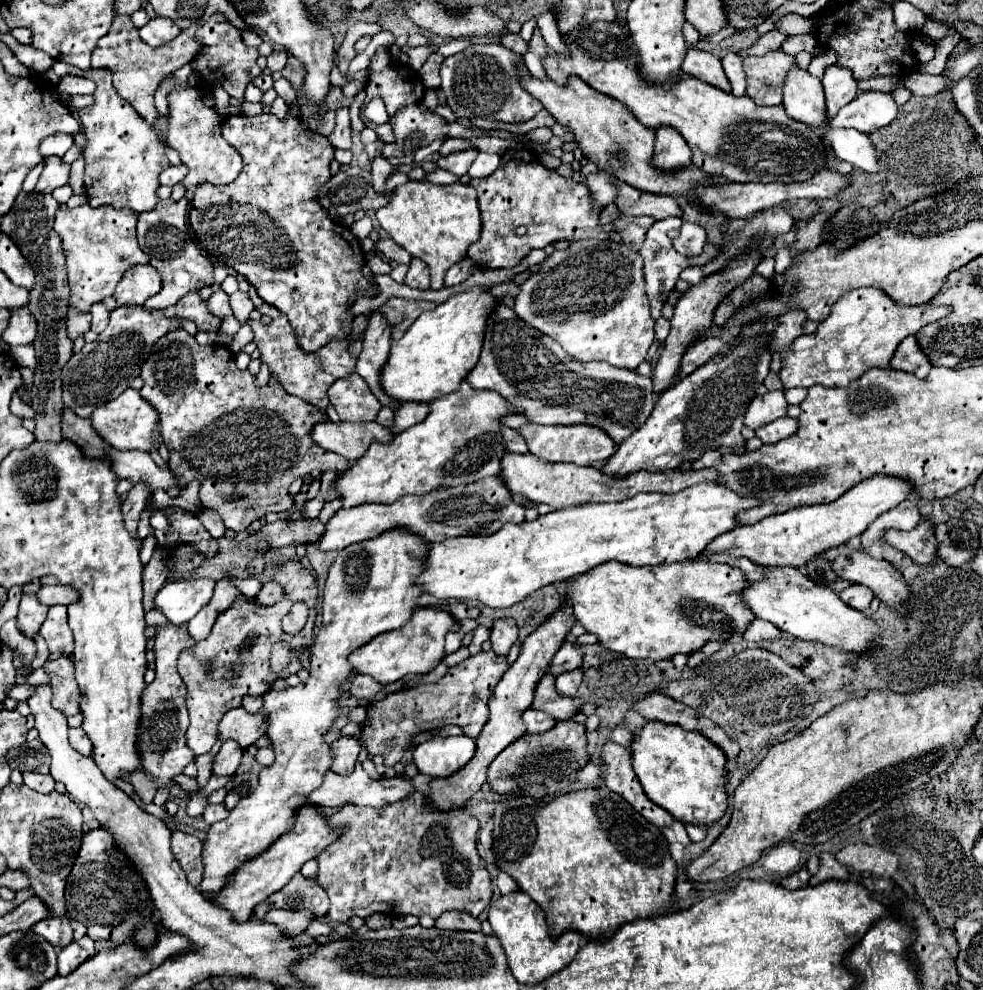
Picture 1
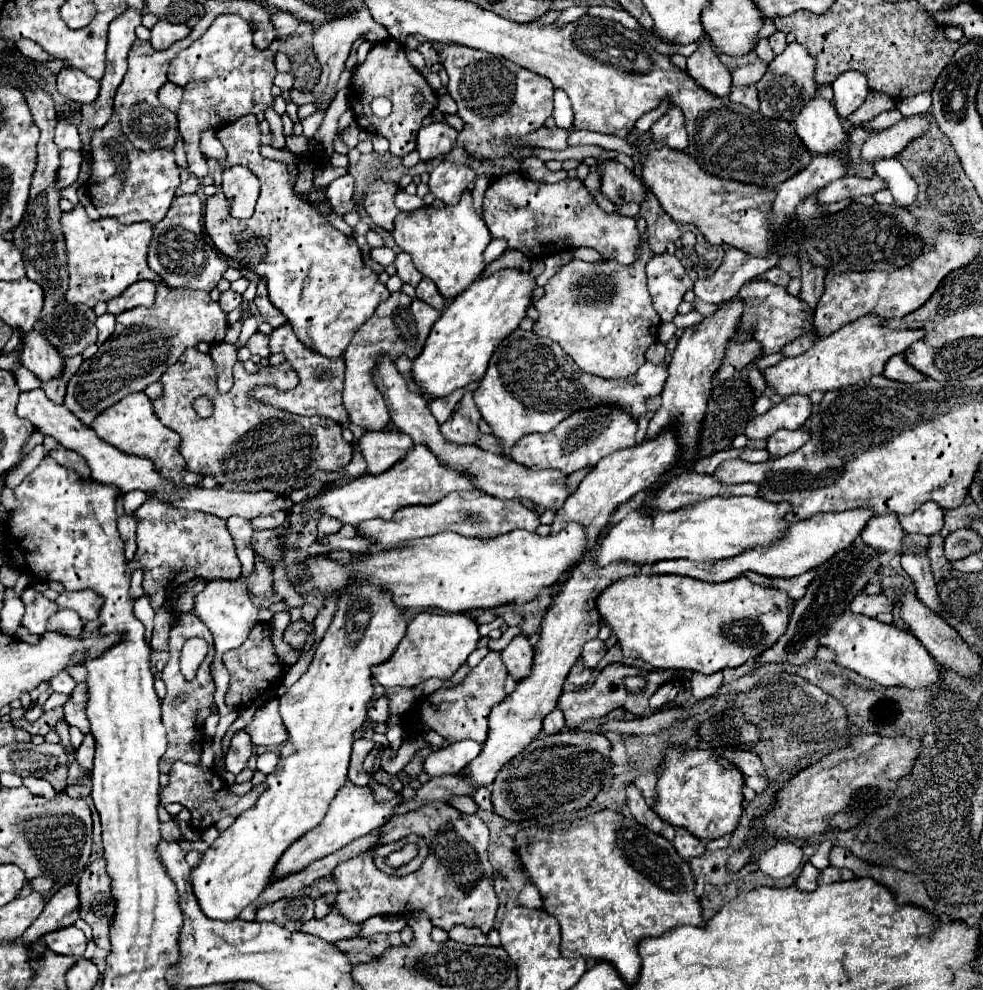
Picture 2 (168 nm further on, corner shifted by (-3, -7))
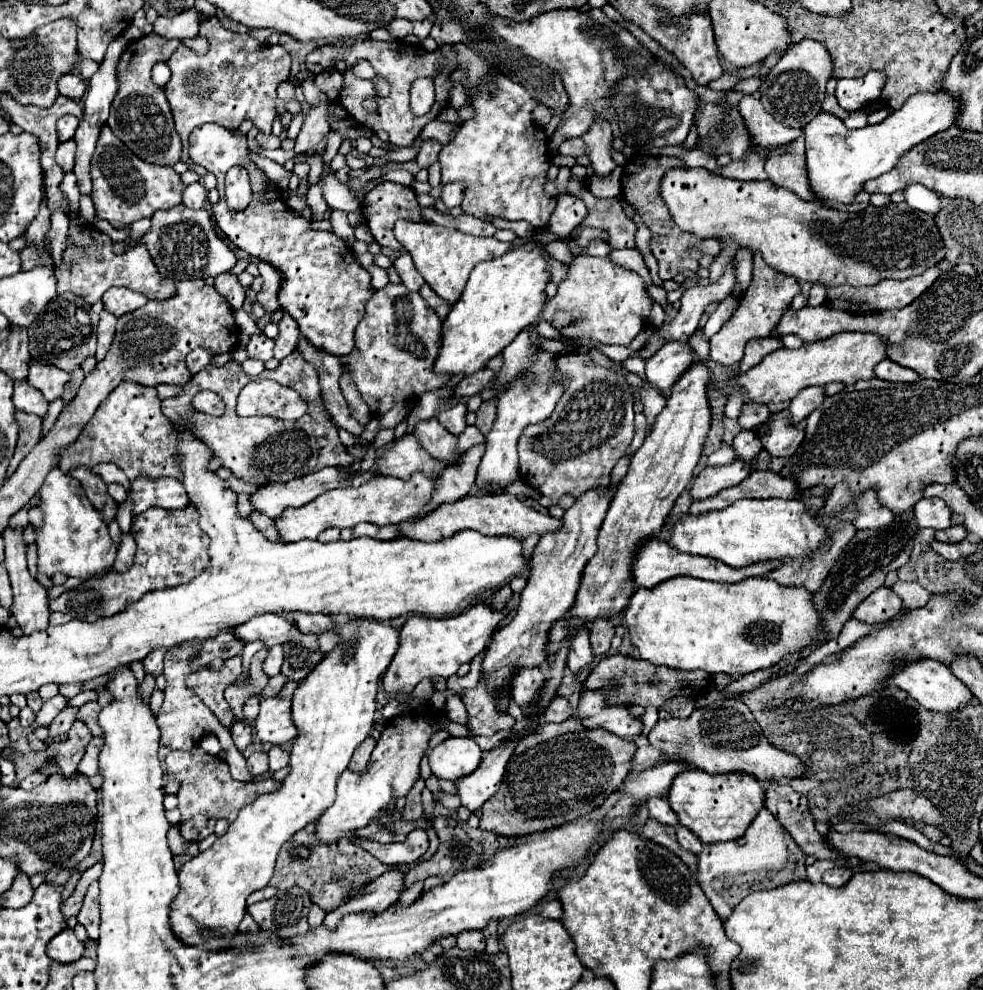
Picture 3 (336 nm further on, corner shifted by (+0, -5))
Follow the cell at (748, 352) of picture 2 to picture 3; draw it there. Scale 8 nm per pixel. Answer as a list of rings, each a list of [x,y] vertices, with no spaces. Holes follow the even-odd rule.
[[[771,336],[769,338],[753,338],[745,348],[745,356],[739,364],[739,370],[743,370],[743,372],[749,370],[751,366],[759,364],[767,354],[771,354],[779,348],[783,348],[783,342],[779,338],[771,338]]]

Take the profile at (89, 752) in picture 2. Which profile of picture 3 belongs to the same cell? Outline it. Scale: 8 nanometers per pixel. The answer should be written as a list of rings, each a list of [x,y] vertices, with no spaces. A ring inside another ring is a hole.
[[[93,738],[93,740],[89,742],[87,752],[85,752],[85,756],[83,756],[81,764],[79,764],[81,774],[85,774],[85,776],[95,776],[95,774],[99,774],[99,762],[97,762],[97,758],[99,758],[101,746],[103,746],[103,740],[101,740],[101,738]]]

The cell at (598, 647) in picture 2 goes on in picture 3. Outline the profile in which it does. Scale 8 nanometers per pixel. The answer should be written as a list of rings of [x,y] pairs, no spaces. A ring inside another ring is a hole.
[[[607,618],[595,622],[595,626],[591,626],[591,650],[595,656],[603,656],[609,646],[611,640],[615,636],[615,626],[617,626],[617,618],[615,622],[607,622]]]

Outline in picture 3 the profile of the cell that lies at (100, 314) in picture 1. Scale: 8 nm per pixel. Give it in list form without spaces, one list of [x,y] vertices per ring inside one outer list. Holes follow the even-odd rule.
[[[101,312],[101,322],[97,328],[97,360],[103,360],[107,350],[111,348],[115,336],[115,324],[117,318],[111,312]]]

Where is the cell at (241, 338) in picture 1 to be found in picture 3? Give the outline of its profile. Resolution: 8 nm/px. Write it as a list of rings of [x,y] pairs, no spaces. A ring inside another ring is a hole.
[[[251,336],[245,350],[247,350],[249,358],[267,362],[267,360],[273,358],[273,340],[267,338],[267,336]]]

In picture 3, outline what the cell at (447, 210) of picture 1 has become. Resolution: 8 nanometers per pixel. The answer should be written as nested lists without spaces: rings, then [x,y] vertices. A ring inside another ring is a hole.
[[[399,220],[395,224],[395,238],[403,244],[403,248],[411,254],[415,268],[419,274],[425,278],[425,282],[435,290],[437,296],[453,304],[455,300],[461,298],[463,286],[467,284],[467,278],[475,264],[491,258],[499,258],[507,250],[519,246],[519,244],[529,244],[535,242],[533,238],[517,238],[515,242],[499,242],[495,238],[479,238],[479,236],[469,236],[459,230],[451,230],[445,226],[429,224],[429,222],[407,222]]]

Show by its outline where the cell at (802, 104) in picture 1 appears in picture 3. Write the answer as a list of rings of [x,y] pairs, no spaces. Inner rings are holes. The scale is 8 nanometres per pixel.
[[[947,90],[913,94],[907,98],[903,108],[893,110],[883,122],[875,126],[865,126],[861,130],[847,130],[843,120],[831,114],[817,114],[803,130],[807,144],[807,176],[811,178],[811,190],[819,198],[827,198],[839,204],[851,204],[855,196],[863,190],[867,180],[873,180],[889,172],[897,160],[911,150],[915,144],[927,140],[929,136],[947,130],[957,122],[959,98]]]

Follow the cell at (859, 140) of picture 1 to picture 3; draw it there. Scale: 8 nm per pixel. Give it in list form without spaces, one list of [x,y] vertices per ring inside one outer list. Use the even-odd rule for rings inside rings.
[[[917,184],[909,186],[903,194],[905,194],[905,202],[915,210],[921,210],[931,216],[939,214],[941,210],[941,196],[925,186],[917,186]]]

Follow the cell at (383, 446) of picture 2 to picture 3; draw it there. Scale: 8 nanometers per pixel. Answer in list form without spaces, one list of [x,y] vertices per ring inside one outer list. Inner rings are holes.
[[[405,434],[403,438],[391,442],[387,452],[377,460],[377,468],[381,474],[395,476],[395,478],[411,478],[411,474],[421,472],[427,478],[437,478],[443,472],[443,466],[431,458],[419,442],[415,442],[413,434]]]

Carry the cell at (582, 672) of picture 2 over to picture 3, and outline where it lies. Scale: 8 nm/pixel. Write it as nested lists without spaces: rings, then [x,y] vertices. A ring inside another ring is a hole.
[[[579,630],[579,634],[575,634],[575,638],[571,638],[571,650],[567,654],[567,666],[577,672],[583,666],[593,662],[593,654],[591,654],[591,646],[587,642],[589,638],[589,630]]]

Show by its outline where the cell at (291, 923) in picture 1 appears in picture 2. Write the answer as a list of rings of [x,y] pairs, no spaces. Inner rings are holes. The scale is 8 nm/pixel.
[[[332,908],[328,916],[324,916],[320,920],[312,918],[300,930],[314,934],[314,936],[326,940],[326,942],[336,942],[336,940],[342,940],[342,938],[352,938],[358,932],[358,926],[350,924],[344,916],[340,916],[338,910]]]

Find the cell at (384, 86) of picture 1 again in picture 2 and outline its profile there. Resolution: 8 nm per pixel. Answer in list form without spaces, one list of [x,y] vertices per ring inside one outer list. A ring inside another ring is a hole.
[[[388,38],[384,42],[374,44],[368,52],[364,64],[354,68],[352,82],[350,82],[350,106],[354,110],[354,118],[360,128],[366,132],[384,136],[390,142],[390,152],[398,158],[406,156],[416,146],[416,132],[422,126],[422,120],[436,108],[436,92],[428,86],[426,78],[408,62],[404,44]],[[376,96],[386,96],[392,102],[392,114],[386,118],[378,118],[370,110],[370,102]],[[416,96],[424,96],[422,106],[414,102]]]

